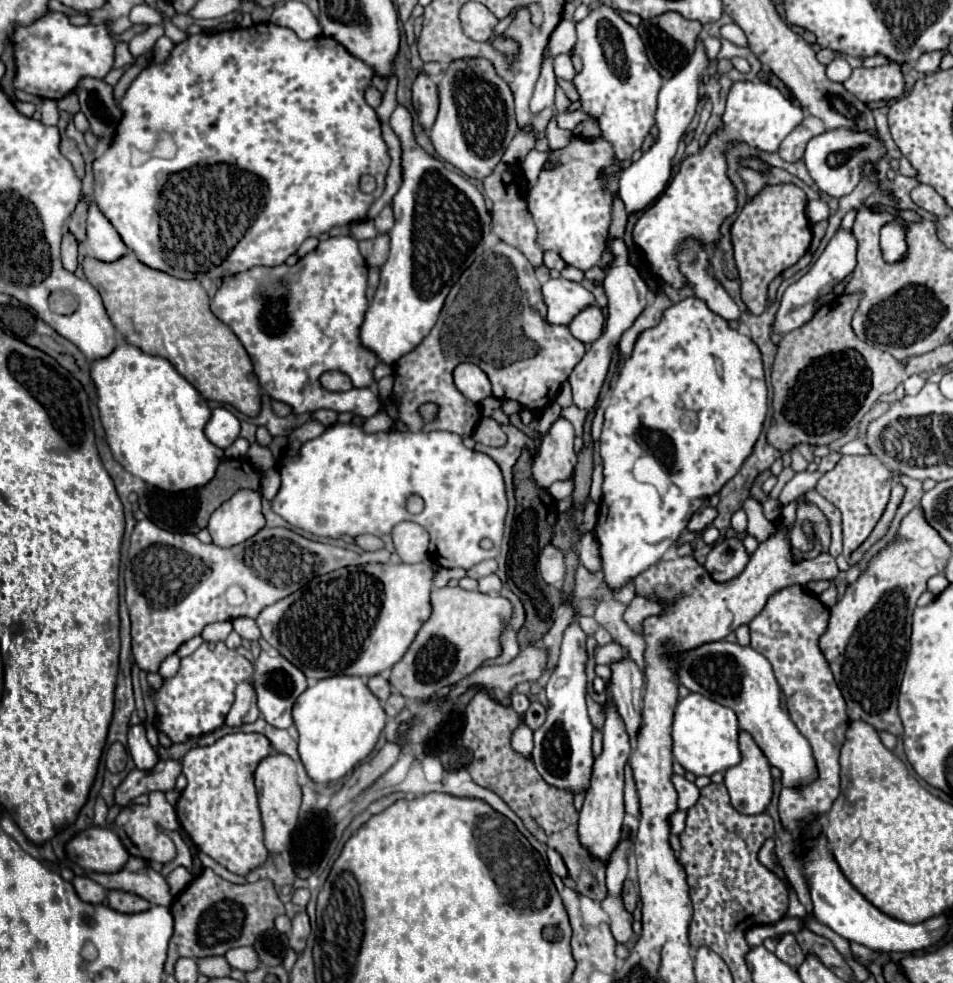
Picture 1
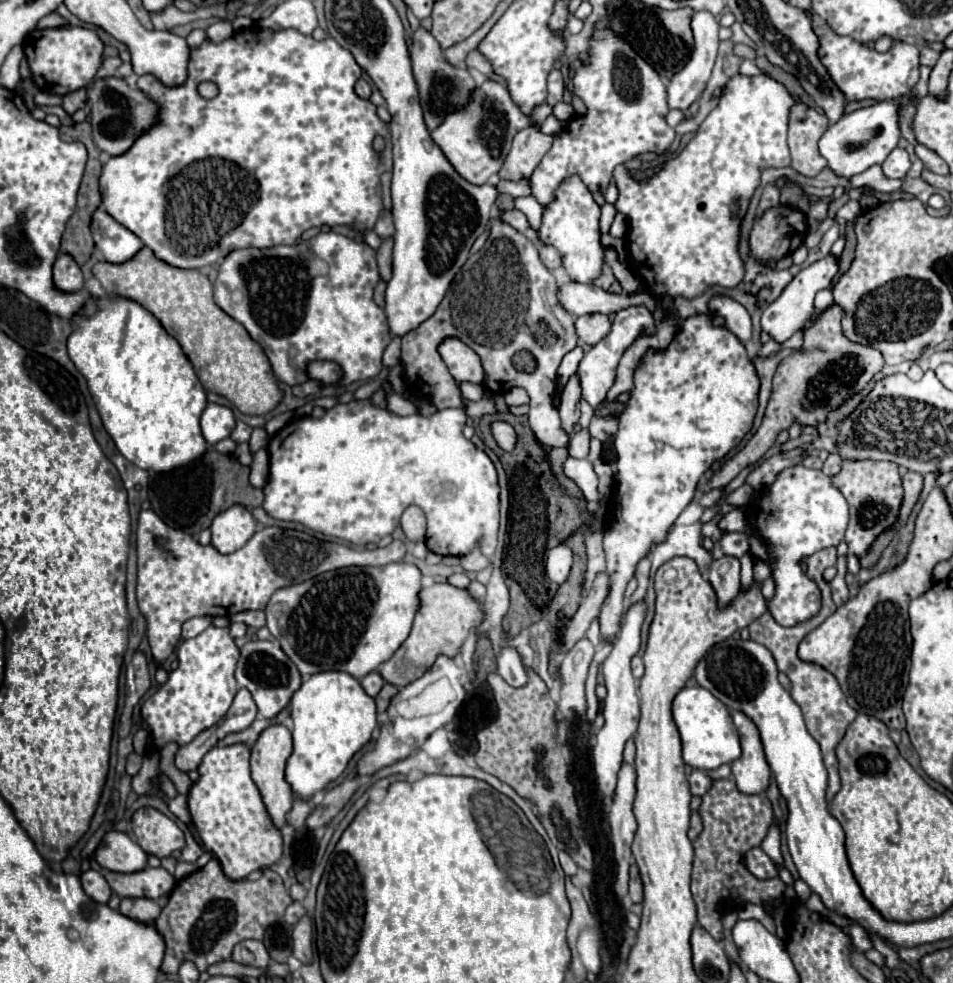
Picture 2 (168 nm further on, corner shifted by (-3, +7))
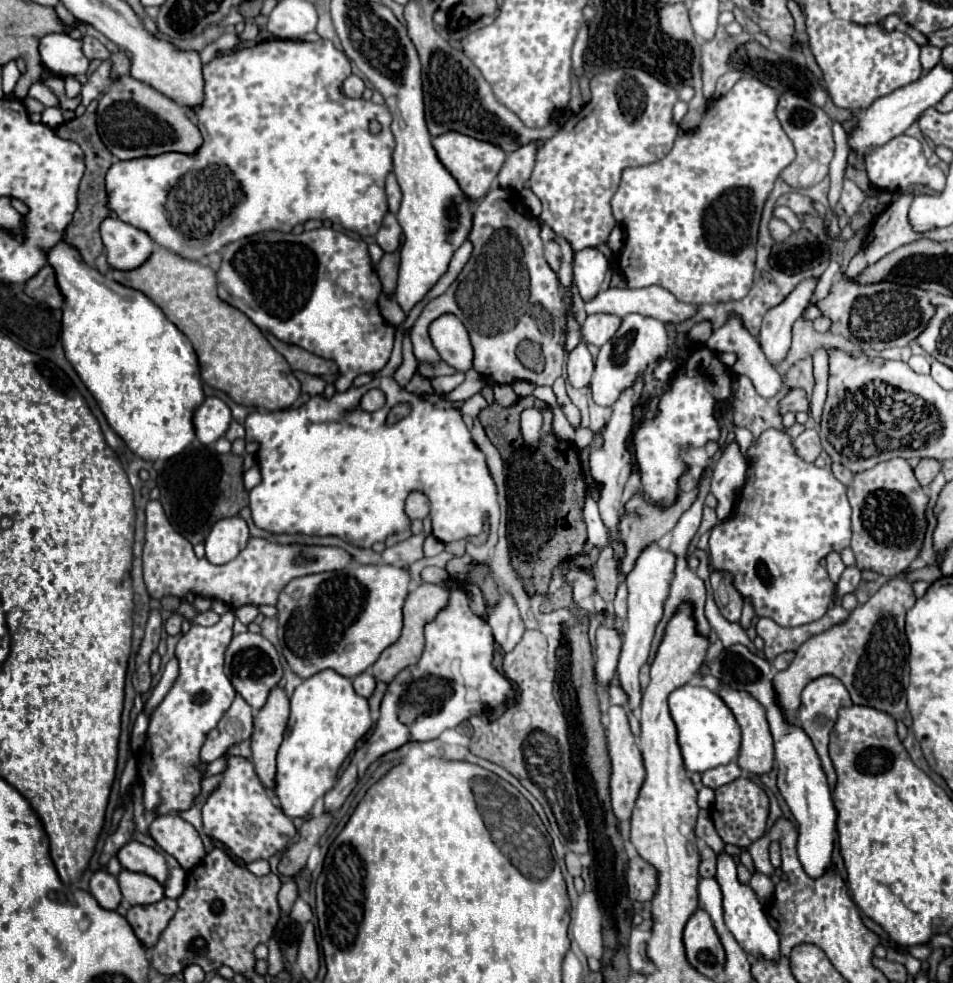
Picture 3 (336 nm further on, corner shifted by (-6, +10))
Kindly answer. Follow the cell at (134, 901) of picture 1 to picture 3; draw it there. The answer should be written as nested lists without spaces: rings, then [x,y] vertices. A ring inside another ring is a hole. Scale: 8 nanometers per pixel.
[[[163,898],[157,904],[133,906],[125,918],[131,924],[135,936],[141,940],[141,944],[145,948],[151,948],[157,944],[161,932],[167,928],[175,912],[177,912],[177,900]]]

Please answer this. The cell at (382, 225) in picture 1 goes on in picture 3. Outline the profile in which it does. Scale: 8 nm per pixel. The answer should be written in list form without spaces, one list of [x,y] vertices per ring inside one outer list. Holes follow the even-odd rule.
[[[389,212],[389,214],[385,216],[383,226],[381,226],[381,230],[377,232],[375,240],[377,240],[377,244],[381,246],[383,252],[395,252],[395,250],[399,248],[399,240],[401,240],[401,226],[399,226],[395,214]]]

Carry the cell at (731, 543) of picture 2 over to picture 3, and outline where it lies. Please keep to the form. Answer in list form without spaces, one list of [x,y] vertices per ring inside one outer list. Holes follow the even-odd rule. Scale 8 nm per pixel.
[[[769,428],[765,430],[757,442],[753,446],[747,448],[747,458],[749,458],[749,466],[747,466],[747,474],[745,474],[745,486],[741,490],[741,496],[739,496],[739,502],[735,506],[735,512],[725,518],[723,522],[719,522],[713,530],[711,530],[711,536],[709,536],[709,556],[711,556],[711,566],[713,570],[719,570],[719,572],[729,572],[733,576],[733,586],[735,590],[741,594],[741,598],[749,598],[751,604],[753,604],[753,610],[759,618],[771,618],[775,620],[779,626],[803,626],[803,624],[809,624],[813,620],[819,620],[821,616],[825,616],[829,604],[831,604],[831,594],[833,594],[833,582],[829,580],[829,574],[827,570],[819,564],[829,552],[841,552],[849,546],[851,542],[851,506],[849,506],[849,500],[847,500],[847,488],[833,476],[831,468],[817,468],[815,464],[809,464],[805,462],[795,446],[793,446],[793,440],[789,436],[787,430],[775,430],[775,428]]]

